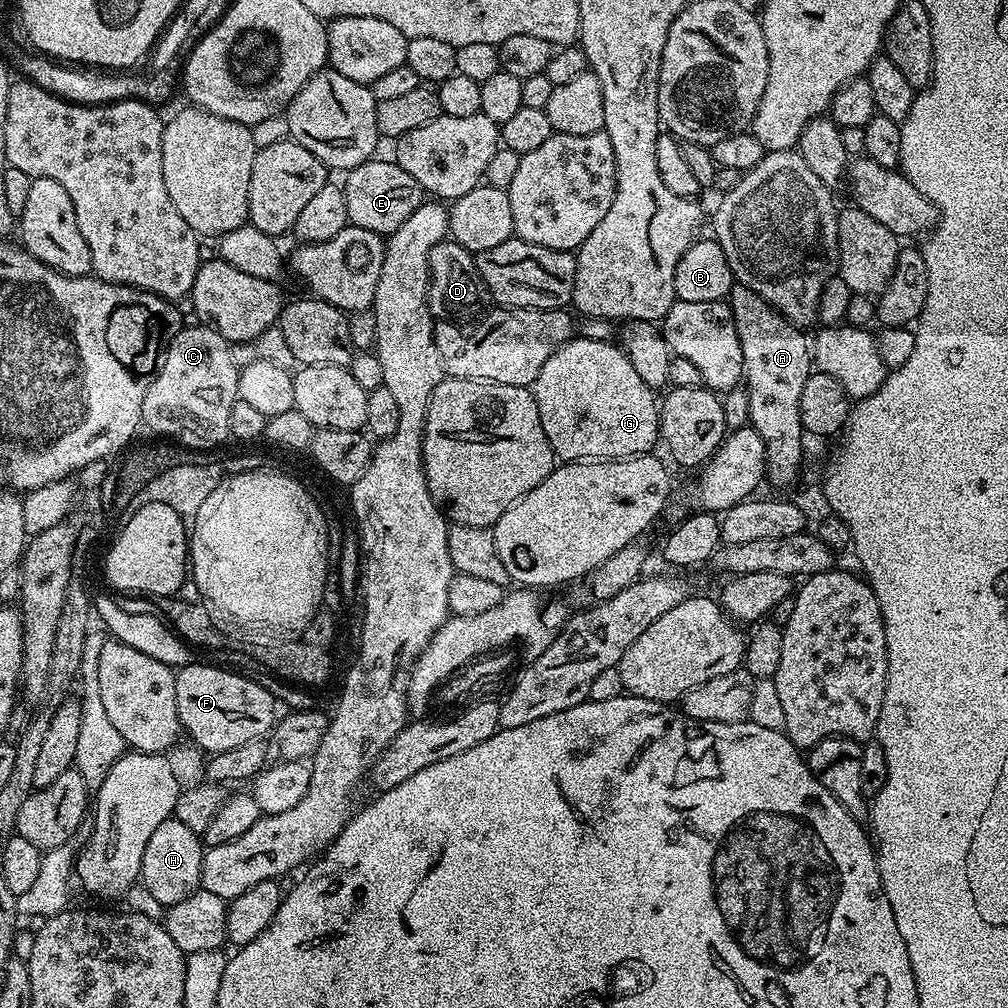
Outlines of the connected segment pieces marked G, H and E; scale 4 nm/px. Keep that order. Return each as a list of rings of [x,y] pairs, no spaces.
[[[585,336],[566,341],[546,358],[546,366],[538,370],[538,378],[530,387],[538,402],[542,430],[546,430],[546,438],[561,461],[643,456],[660,440],[657,393],[642,382],[627,352],[615,343]]]
[[[169,818],[154,830],[150,842],[146,842],[146,854],[142,854],[139,883],[150,890],[153,898],[158,898],[162,906],[177,904],[186,899],[191,892],[200,888],[202,858],[206,851],[201,837],[181,820]]]
[[[373,158],[356,168],[349,168],[342,180],[346,198],[346,214],[351,227],[387,234],[398,230],[425,199],[426,193],[402,166],[391,159]]]

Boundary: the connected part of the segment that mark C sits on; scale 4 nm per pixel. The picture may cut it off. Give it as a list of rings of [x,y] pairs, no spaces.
[[[181,327],[180,333],[170,342],[164,365],[161,366],[160,373],[156,375],[156,380],[150,382],[150,390],[146,390],[146,398],[142,402],[142,420],[154,431],[161,432],[164,435],[161,437],[171,438],[191,449],[207,450],[229,439],[230,406],[234,406],[238,398],[240,368],[232,357],[233,345],[225,336],[218,334],[214,328],[195,327]]]

